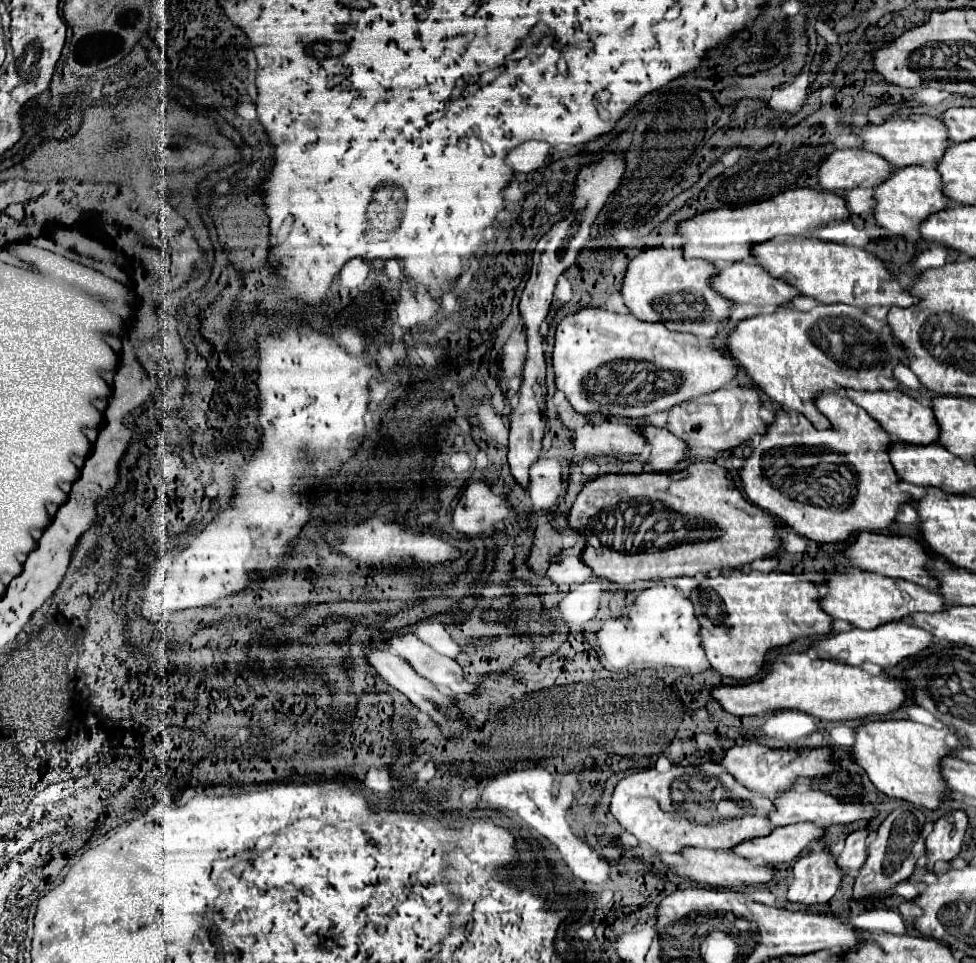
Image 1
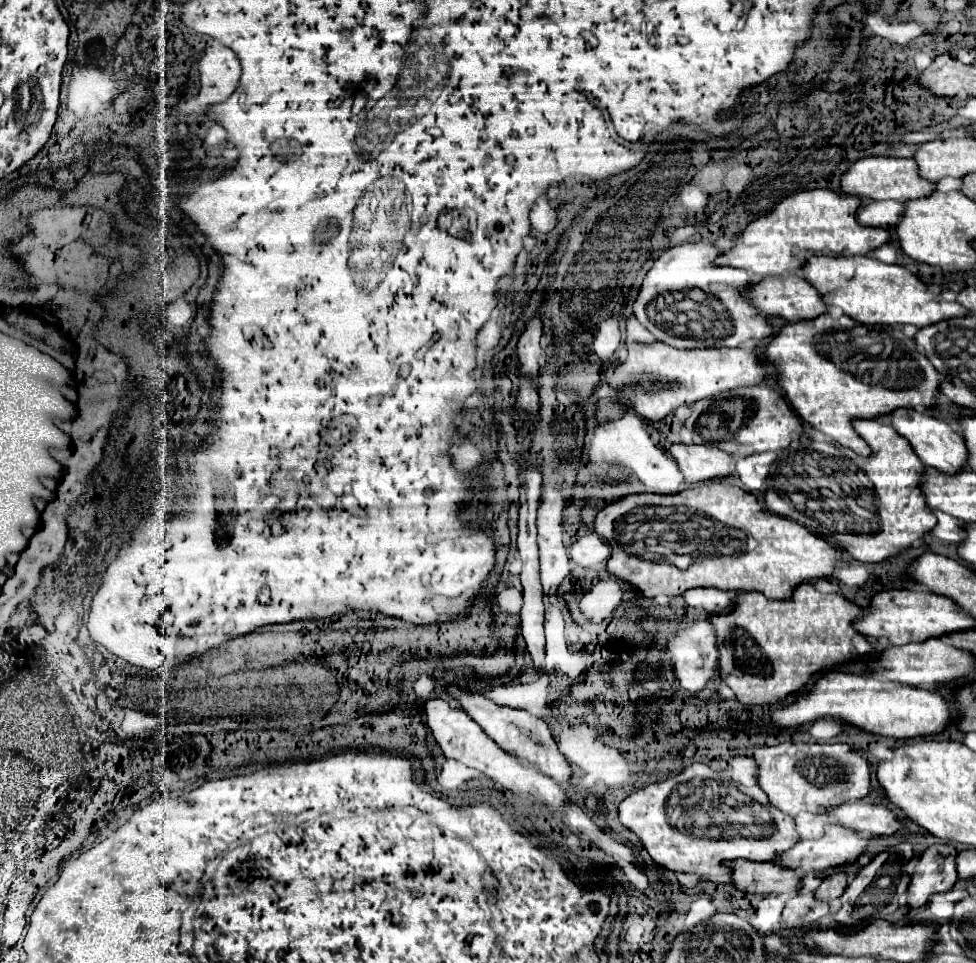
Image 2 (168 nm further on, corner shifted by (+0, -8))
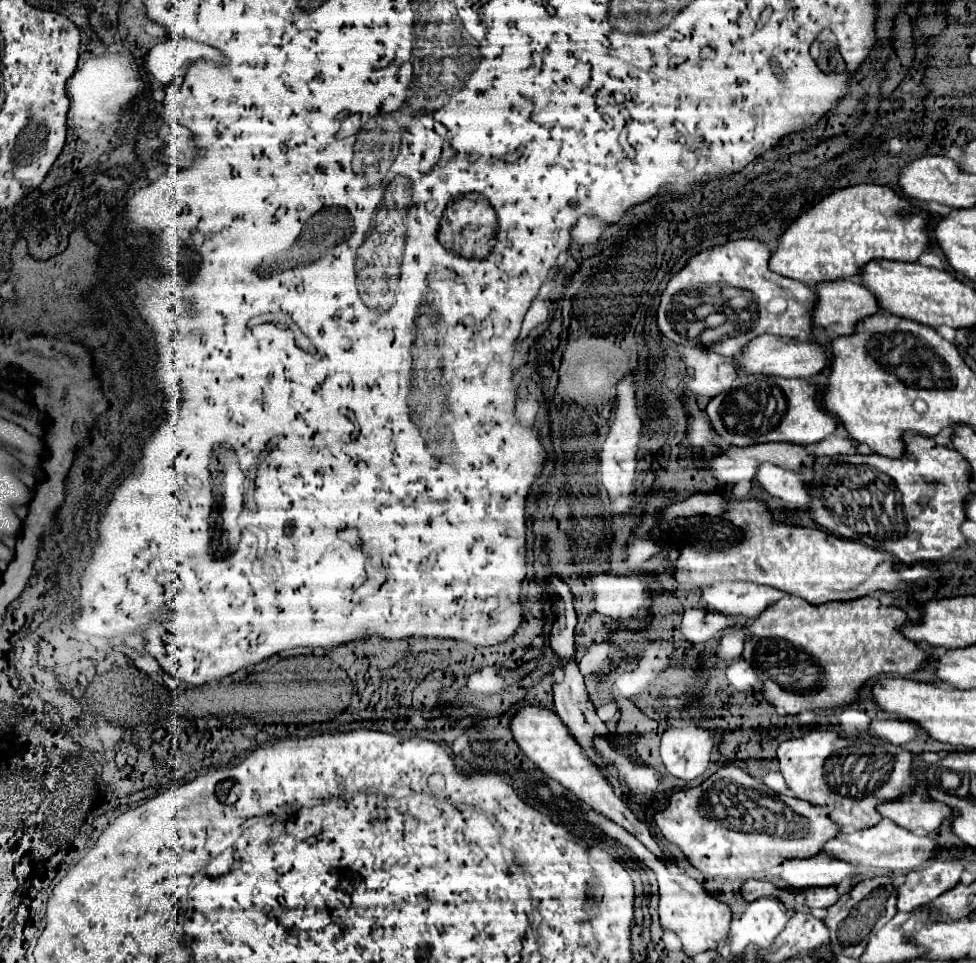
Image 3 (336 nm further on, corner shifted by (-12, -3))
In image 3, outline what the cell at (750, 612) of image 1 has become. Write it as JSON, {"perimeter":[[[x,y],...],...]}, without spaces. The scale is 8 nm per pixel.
{"perimeter":[[[784,595],[778,605],[768,607],[748,627],[750,637],[744,645],[744,659],[752,663],[764,683],[764,697],[782,715],[796,715],[800,709],[838,709],[858,701],[860,689],[886,673],[914,673],[922,669],[930,657],[928,651],[920,649],[916,641],[902,635],[902,627],[908,625],[910,617],[898,607],[884,607],[876,597],[864,597],[864,601],[850,603],[824,603],[812,605],[800,597]]]}

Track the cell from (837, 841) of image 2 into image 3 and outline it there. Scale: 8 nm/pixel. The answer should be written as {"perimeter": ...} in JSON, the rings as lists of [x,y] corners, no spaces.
{"perimeter":[[[882,819],[880,825],[876,825],[872,829],[862,829],[862,831],[850,833],[850,835],[840,833],[840,837],[834,837],[832,841],[828,841],[828,845],[824,847],[824,853],[828,853],[830,857],[840,857],[840,861],[848,861],[850,865],[862,867],[866,871],[870,871],[870,869],[916,871],[924,865],[924,861],[932,859],[940,849],[942,849],[942,845],[936,839],[914,835],[914,833],[902,829],[900,825],[896,825],[894,821]]]}

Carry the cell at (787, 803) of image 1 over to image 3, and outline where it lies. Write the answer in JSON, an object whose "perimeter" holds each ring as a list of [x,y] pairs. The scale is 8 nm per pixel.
{"perimeter":[[[890,801],[880,805],[880,815],[896,821],[896,825],[920,833],[930,835],[936,831],[948,817],[952,817],[952,809],[938,801]]]}

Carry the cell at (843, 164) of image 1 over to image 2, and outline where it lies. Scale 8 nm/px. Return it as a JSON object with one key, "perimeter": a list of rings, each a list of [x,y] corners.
{"perimeter":[[[884,156],[860,158],[860,160],[852,162],[840,178],[840,192],[842,194],[870,198],[870,200],[904,202],[906,198],[922,198],[924,194],[930,194],[932,190],[934,190],[934,184],[916,174],[916,164],[910,158],[884,158]]]}

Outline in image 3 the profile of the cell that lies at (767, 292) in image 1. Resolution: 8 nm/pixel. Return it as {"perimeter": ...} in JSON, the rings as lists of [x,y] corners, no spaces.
{"perimeter":[[[840,279],[840,281],[824,281],[820,285],[814,287],[818,293],[818,305],[814,307],[814,323],[824,327],[824,329],[832,329],[836,335],[854,335],[856,333],[856,325],[874,315],[880,313],[880,305],[874,297],[874,293],[860,285],[858,281],[852,279]]]}

